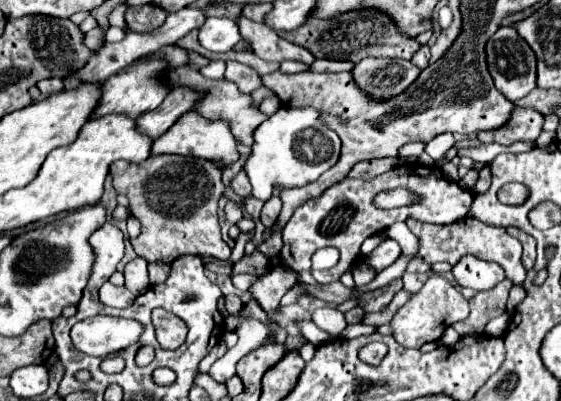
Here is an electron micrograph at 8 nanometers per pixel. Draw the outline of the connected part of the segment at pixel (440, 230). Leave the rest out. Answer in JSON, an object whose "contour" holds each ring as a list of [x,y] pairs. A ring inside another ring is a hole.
{"contour":[[[409,218],[405,222],[409,226],[409,230],[417,236],[419,240],[419,250],[415,254],[415,258],[433,264],[433,262],[447,262],[447,264],[457,264],[461,256],[465,254],[473,254],[481,260],[489,260],[489,262],[497,262],[505,268],[506,277],[521,286],[527,278],[527,270],[521,262],[521,244],[511,238],[505,228],[497,228],[497,226],[489,226],[485,222],[473,220],[473,218],[465,218],[459,220],[457,224],[447,224],[447,226],[437,226],[437,224],[423,224],[417,222],[413,218]]]}

